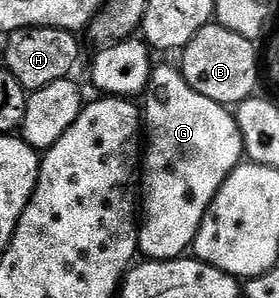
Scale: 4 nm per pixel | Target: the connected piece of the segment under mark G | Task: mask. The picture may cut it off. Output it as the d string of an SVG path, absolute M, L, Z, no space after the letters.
M155 66L150 73L150 85L144 92L144 100L146 99L146 107L144 103L144 154L140 159L140 211L144 218L141 220L138 229L138 249L139 252L147 260L155 259L181 259L193 248L194 238L200 229L200 225L204 221L206 211L210 207L216 193L224 185L224 181L228 176L238 168L239 163L244 159L244 148L242 146L242 134L238 132L238 121L233 114L230 115L223 104L216 101L208 101L208 97L204 97L200 93L196 93L196 89L192 89L192 85L188 85L188 81L184 81L181 70L177 66L174 67L158 67Z

